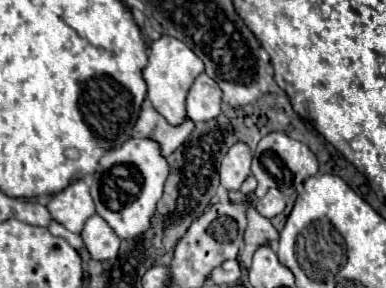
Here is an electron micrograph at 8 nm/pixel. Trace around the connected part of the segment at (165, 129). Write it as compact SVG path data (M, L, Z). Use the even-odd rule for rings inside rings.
M146 108L138 118L134 136L154 138L156 142L160 142L162 154L170 156L192 134L192 128L194 128L194 122L190 118L186 118L184 124L172 126L164 120L164 116L160 116L160 112L156 112L156 108Z

